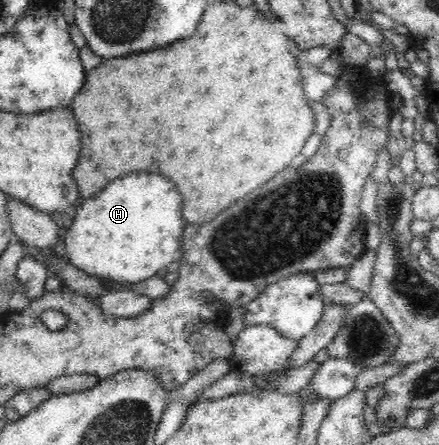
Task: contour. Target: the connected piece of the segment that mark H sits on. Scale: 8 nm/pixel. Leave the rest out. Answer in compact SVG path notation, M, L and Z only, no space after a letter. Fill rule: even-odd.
M130 172L124 180L114 180L114 182L104 190L104 194L96 194L93 197L88 197L84 204L73 209L72 217L73 221L66 230L63 240L67 251L66 258L75 268L78 268L89 275L96 275L98 279L106 281L106 283L108 283L108 290L117 290L120 285L122 285L122 287L127 287L128 285L138 284L140 281L153 277L158 271L167 268L168 264L181 261L181 257L183 256L181 246L186 222L182 219L182 198L180 198L180 192L176 190L176 184L172 184L168 178L164 178L164 176L160 176L160 174Z

